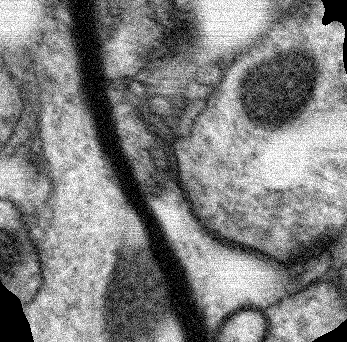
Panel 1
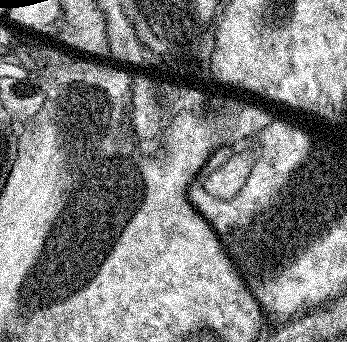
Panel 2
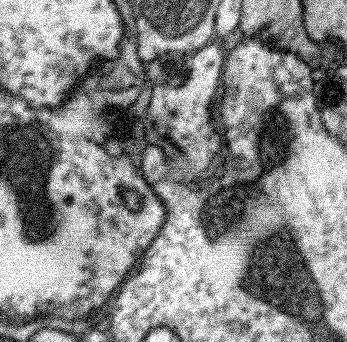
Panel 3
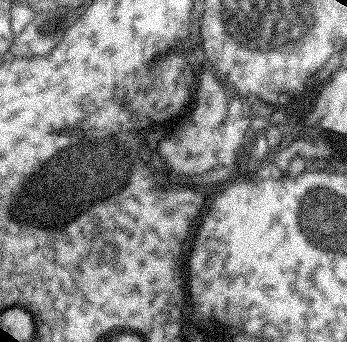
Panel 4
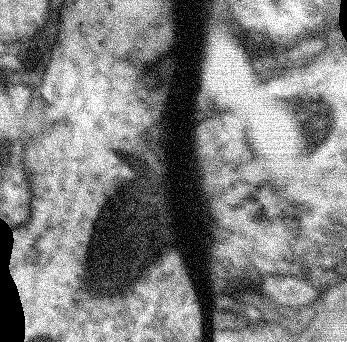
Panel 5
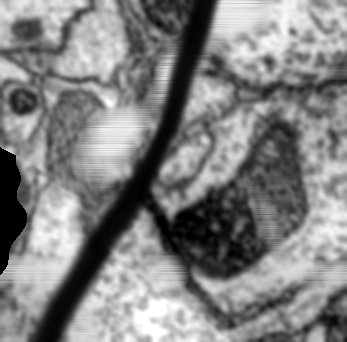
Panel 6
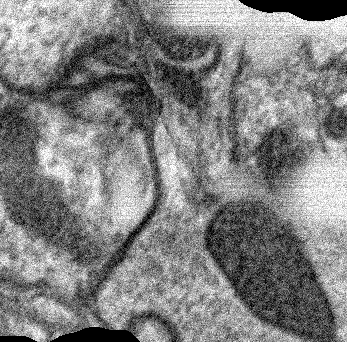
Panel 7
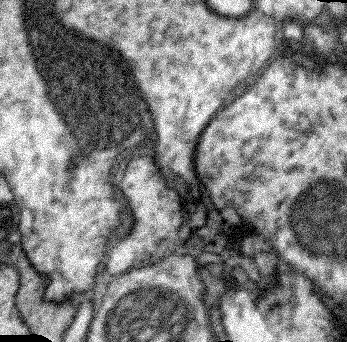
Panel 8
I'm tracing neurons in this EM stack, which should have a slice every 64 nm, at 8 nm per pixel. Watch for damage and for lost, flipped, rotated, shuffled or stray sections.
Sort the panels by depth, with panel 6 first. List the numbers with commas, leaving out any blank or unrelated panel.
6, 2, 7, 3, 8, 1, 4, 5

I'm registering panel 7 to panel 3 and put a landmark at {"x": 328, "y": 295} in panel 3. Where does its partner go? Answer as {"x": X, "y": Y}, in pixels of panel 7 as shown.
{"x": 337, "y": 308}

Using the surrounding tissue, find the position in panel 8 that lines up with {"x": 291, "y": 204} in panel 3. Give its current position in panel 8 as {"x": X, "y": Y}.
{"x": 48, "y": 124}

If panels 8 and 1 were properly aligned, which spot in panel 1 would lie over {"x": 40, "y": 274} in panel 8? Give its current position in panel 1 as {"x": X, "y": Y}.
{"x": 47, "y": 88}

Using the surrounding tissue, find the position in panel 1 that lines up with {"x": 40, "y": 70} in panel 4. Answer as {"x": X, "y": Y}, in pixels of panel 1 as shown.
{"x": 60, "y": 198}

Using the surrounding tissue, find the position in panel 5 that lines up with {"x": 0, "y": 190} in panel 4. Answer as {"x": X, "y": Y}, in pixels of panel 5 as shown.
{"x": 59, "y": 289}

